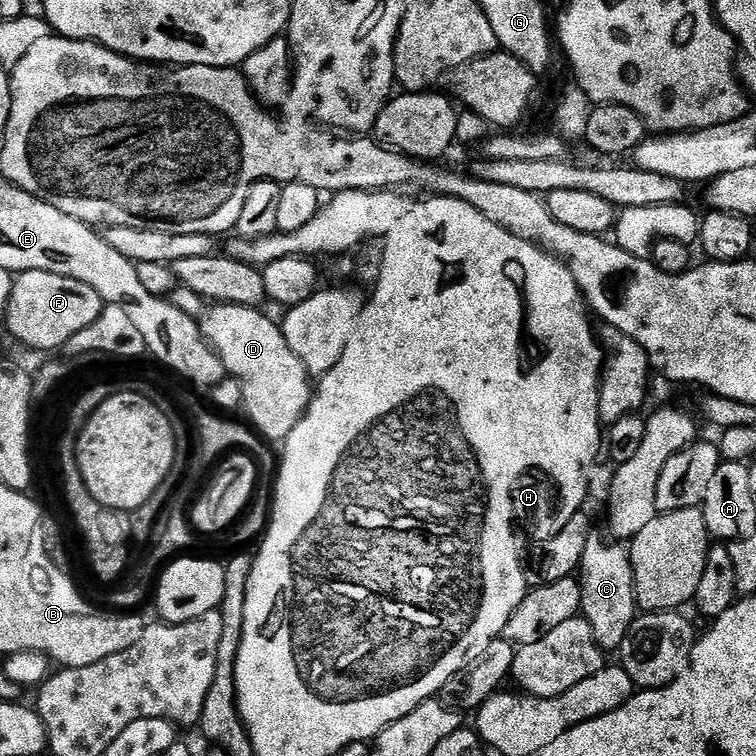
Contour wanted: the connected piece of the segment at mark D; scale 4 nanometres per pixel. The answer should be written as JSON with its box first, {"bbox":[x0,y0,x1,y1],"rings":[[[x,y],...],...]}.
{"bbox":[202,304,314,442],"rings":[[[221,304],[209,307],[208,317],[202,320],[204,339],[212,345],[217,356],[224,364],[224,371],[229,377],[240,383],[238,395],[242,401],[243,411],[248,411],[252,424],[261,432],[263,439],[268,442],[281,442],[288,439],[290,430],[304,416],[308,404],[314,395],[308,371],[304,369],[296,355],[288,349],[281,325],[276,324],[268,316],[263,316],[260,308],[243,308],[237,304]]]}

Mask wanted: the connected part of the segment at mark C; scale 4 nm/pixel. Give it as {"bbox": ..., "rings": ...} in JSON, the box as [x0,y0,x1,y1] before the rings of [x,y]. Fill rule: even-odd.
{"bbox":[580,535,638,652],"rings":[[[607,535],[604,536],[591,536],[580,559],[580,611],[583,619],[588,621],[590,630],[594,630],[594,638],[600,648],[605,652],[614,652],[620,648],[622,638],[626,638],[630,626],[635,622],[638,609],[629,549],[623,543],[613,542]]]}

